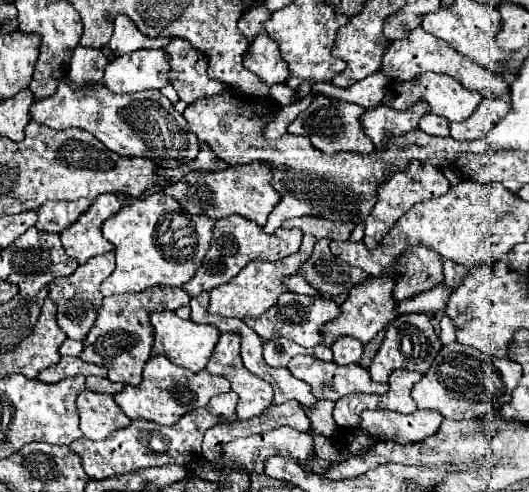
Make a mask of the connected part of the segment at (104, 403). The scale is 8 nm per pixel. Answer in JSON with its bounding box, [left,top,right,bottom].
[76,391,130,441]

